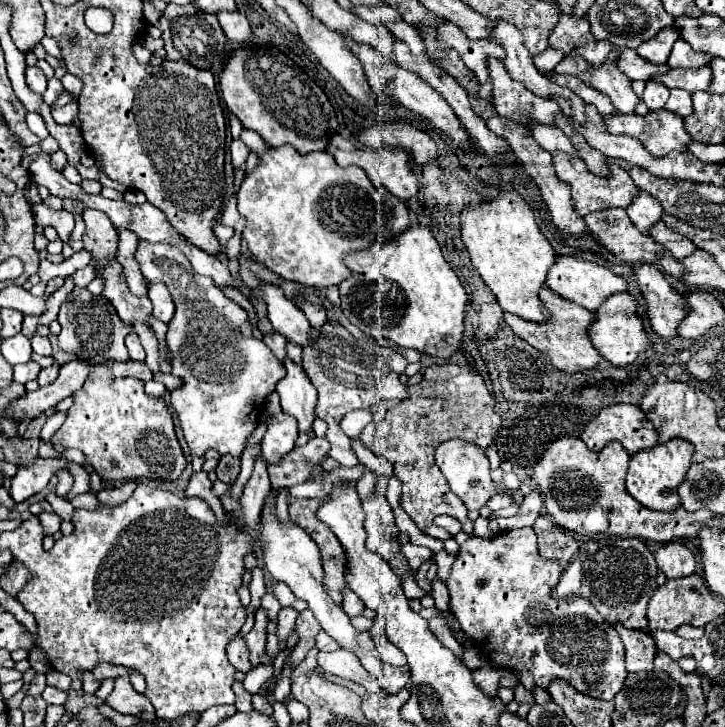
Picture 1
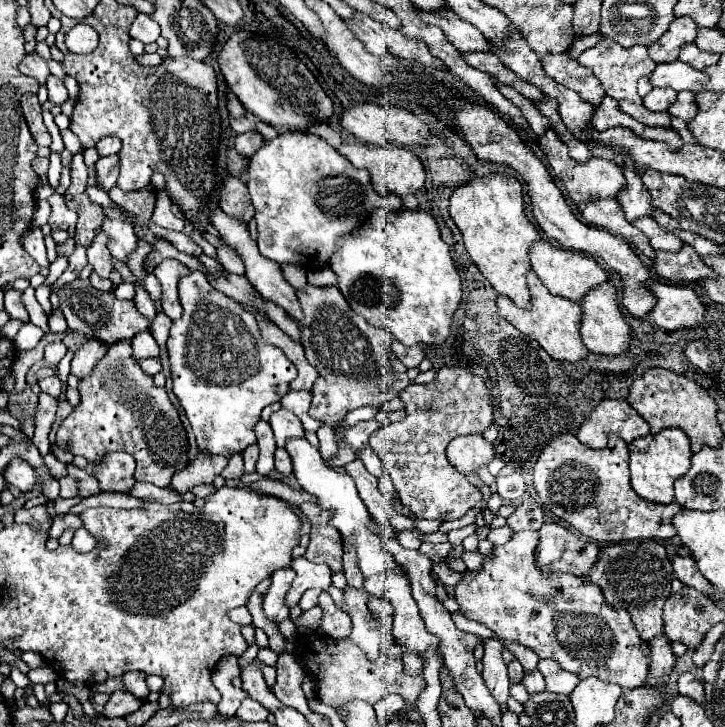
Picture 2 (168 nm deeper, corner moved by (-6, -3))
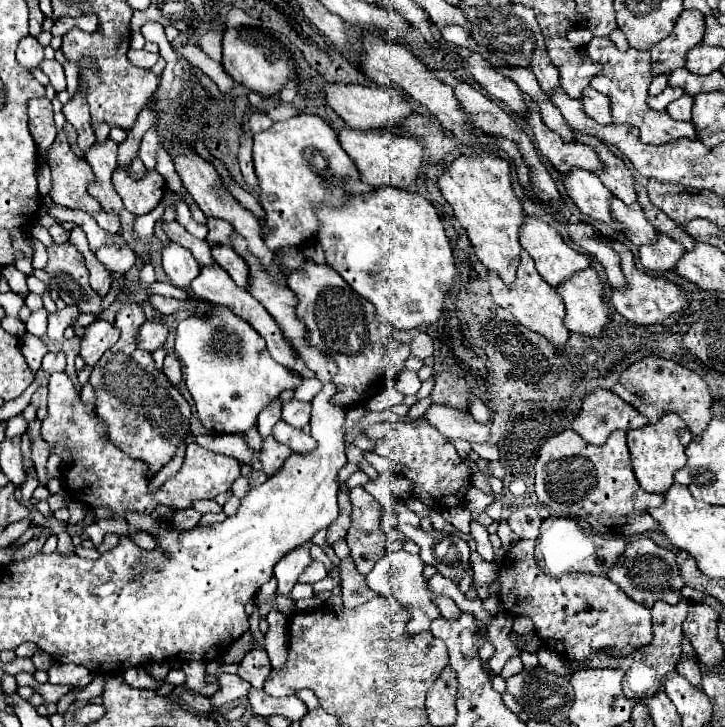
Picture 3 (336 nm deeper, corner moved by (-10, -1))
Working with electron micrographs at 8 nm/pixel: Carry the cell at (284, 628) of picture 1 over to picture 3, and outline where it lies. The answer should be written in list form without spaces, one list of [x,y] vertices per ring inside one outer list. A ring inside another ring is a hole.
[[[312,562],[312,564],[300,574],[298,582],[302,582],[302,584],[316,584],[316,582],[324,580],[326,576],[328,576],[328,572],[326,572],[324,564],[322,564],[322,562]]]

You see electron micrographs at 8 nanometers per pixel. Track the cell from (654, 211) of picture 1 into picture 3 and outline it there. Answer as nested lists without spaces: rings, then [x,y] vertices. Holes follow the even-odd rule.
[[[574,132],[578,142],[584,142],[588,146],[592,146],[596,150],[596,154],[600,156],[600,160],[604,162],[604,170],[598,172],[598,178],[602,180],[602,184],[606,188],[610,188],[610,192],[620,198],[624,204],[634,204],[636,202],[636,180],[632,176],[632,172],[626,168],[624,160],[618,158],[614,152],[608,150],[608,146],[604,142],[600,142],[594,136],[584,136]]]

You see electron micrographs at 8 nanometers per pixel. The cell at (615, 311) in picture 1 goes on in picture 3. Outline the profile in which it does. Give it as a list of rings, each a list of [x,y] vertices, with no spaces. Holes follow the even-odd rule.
[[[594,268],[578,272],[572,280],[558,286],[566,304],[564,324],[570,332],[600,338],[610,322],[610,308],[604,302],[604,284]]]

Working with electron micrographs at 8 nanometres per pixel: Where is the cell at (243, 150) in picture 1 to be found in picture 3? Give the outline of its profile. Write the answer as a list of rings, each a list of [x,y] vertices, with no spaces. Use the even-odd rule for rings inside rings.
[[[254,112],[250,116],[250,120],[248,120],[248,128],[250,128],[252,136],[258,134],[258,132],[264,132],[266,128],[270,128],[270,124],[272,124],[272,120],[266,114],[262,114],[262,112]]]

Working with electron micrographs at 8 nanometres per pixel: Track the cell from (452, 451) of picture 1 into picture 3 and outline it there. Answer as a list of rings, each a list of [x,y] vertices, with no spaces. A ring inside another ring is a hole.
[[[430,406],[424,416],[428,418],[430,424],[434,424],[450,440],[460,438],[470,444],[490,442],[490,428],[484,424],[478,424],[470,414],[462,414],[446,406]]]

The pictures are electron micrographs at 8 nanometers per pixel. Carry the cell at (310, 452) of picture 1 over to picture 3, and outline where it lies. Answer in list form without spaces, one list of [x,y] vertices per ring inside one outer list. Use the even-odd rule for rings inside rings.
[[[274,438],[270,440],[264,440],[264,446],[262,446],[262,452],[260,452],[260,462],[262,462],[262,470],[266,474],[272,474],[276,472],[284,462],[286,458],[290,456],[290,448],[286,448],[284,444],[276,442]]]

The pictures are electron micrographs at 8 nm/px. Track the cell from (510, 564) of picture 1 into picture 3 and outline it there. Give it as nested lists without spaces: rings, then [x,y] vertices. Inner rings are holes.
[[[518,540],[500,566],[500,602],[512,616],[526,616],[534,624],[536,636],[564,660],[582,662],[590,654],[606,650],[610,656],[628,656],[652,640],[652,616],[642,604],[628,598],[606,576],[564,574],[554,578],[534,562],[536,540]]]

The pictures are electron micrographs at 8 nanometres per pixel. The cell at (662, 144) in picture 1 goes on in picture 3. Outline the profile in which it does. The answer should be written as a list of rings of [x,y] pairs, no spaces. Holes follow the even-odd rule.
[[[592,86],[586,88],[586,96],[582,98],[586,114],[596,122],[596,124],[612,124],[612,110],[610,110],[610,98],[606,94],[594,90]]]

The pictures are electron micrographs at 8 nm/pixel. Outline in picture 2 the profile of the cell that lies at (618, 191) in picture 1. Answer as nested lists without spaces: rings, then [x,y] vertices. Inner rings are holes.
[[[546,130],[544,136],[538,138],[538,144],[554,172],[554,176],[566,186],[568,196],[572,198],[574,204],[582,204],[588,202],[590,198],[614,198],[624,186],[626,186],[626,178],[622,176],[622,168],[610,160],[602,160],[602,158],[590,158],[586,162],[574,162],[568,156],[568,150],[564,146],[562,140],[558,140],[558,136],[554,134],[554,130]]]

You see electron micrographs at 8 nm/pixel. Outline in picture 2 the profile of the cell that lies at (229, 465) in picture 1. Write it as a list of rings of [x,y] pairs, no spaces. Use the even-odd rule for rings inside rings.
[[[250,444],[244,452],[242,452],[242,458],[244,458],[244,472],[250,474],[256,470],[256,462],[258,462],[258,446],[256,444]]]

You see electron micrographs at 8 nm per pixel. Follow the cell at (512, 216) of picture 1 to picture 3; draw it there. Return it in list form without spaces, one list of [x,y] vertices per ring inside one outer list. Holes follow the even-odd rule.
[[[496,154],[482,156],[460,156],[454,164],[438,178],[442,196],[452,206],[454,216],[466,230],[474,254],[490,270],[502,276],[502,282],[512,284],[516,268],[520,264],[520,228],[524,224],[522,202],[512,188],[510,164]]]

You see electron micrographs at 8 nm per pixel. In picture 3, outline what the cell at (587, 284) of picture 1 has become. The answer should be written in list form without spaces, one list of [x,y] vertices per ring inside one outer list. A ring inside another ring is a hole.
[[[526,216],[526,224],[522,226],[522,232],[520,232],[520,244],[522,248],[534,258],[536,262],[536,270],[540,272],[540,276],[550,284],[550,286],[560,286],[562,282],[570,280],[576,272],[582,272],[586,268],[590,268],[590,258],[574,248],[570,248],[562,236],[558,234],[556,228],[552,228],[550,224],[538,220],[538,218],[532,218],[532,216]]]

